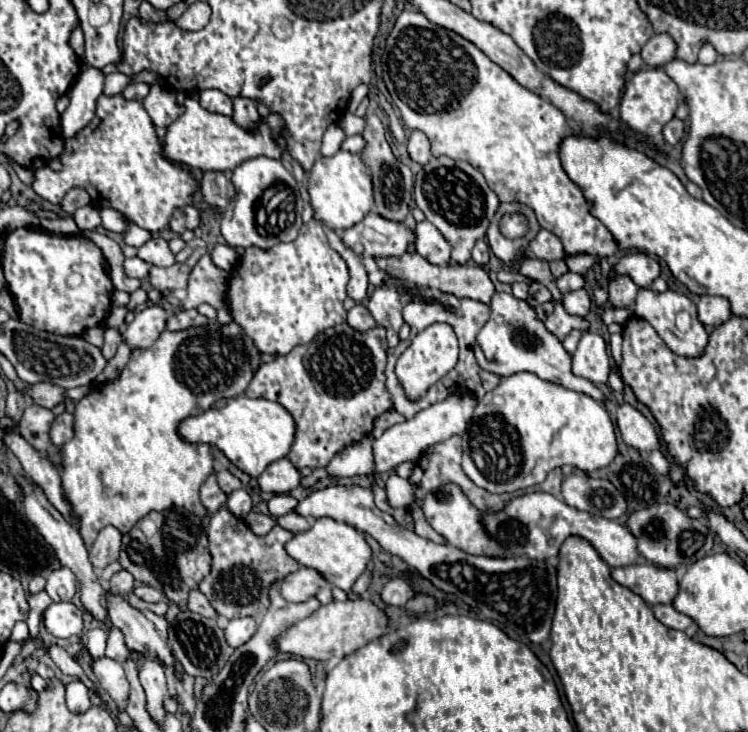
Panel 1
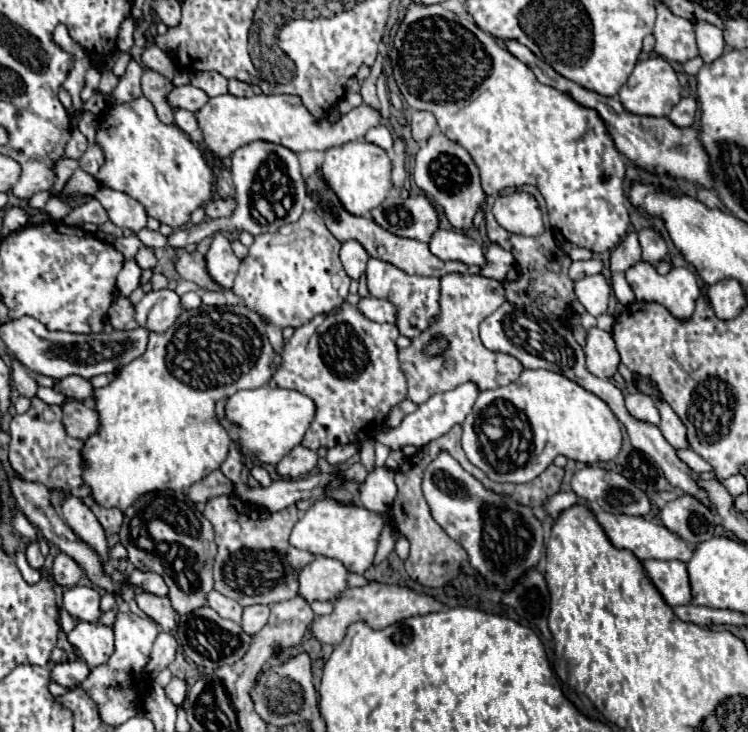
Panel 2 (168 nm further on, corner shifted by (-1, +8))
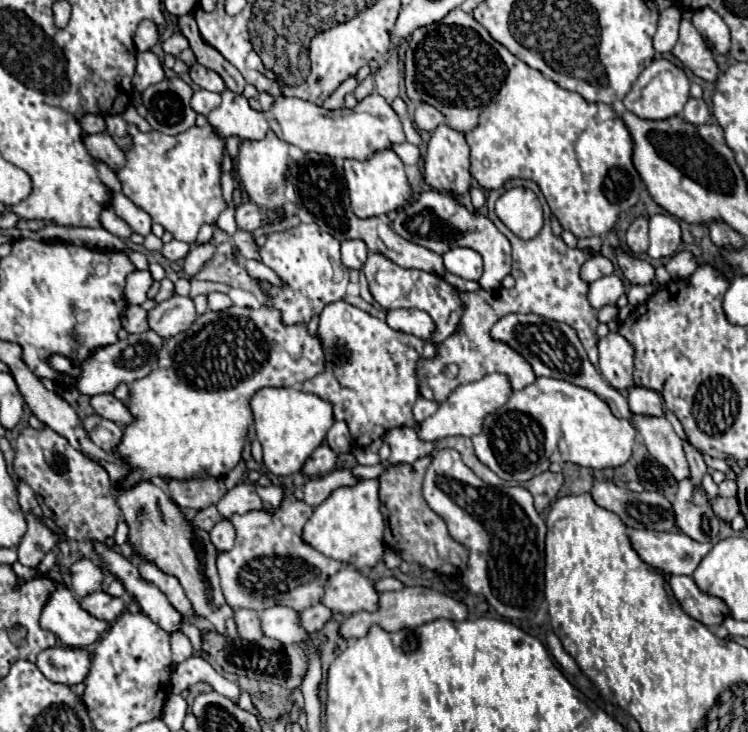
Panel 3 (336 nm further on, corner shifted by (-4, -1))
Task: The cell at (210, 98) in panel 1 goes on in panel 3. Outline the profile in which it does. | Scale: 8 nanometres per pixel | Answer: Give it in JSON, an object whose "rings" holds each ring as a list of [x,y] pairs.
{"rings":[[[196,63],[196,65],[190,67],[190,77],[192,77],[192,81],[194,81],[198,87],[202,87],[202,89],[206,89],[206,91],[222,93],[222,91],[226,89],[222,77],[216,75],[214,71],[206,69],[206,67],[200,67],[200,63]]]}

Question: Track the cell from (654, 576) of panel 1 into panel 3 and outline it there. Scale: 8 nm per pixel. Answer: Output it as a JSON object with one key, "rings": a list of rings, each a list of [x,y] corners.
{"rings":[[[672,575],[668,579],[672,593],[676,597],[676,601],[680,603],[682,611],[686,615],[690,615],[692,619],[714,627],[716,623],[720,623],[720,619],[724,619],[724,615],[728,615],[728,609],[724,607],[724,603],[720,603],[720,599],[712,599],[710,595],[704,595],[692,577],[686,575]]]}

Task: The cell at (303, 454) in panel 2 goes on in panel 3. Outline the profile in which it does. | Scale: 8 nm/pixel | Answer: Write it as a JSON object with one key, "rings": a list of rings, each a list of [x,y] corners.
{"rings":[[[320,445],[320,447],[310,455],[310,459],[304,463],[302,473],[308,475],[308,477],[324,475],[324,473],[328,473],[328,471],[334,469],[334,463],[336,463],[336,453],[334,453],[328,445]]]}

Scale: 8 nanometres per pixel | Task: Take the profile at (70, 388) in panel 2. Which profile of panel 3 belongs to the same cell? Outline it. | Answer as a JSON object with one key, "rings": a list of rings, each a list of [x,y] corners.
{"rings":[[[102,393],[102,395],[90,397],[90,405],[98,415],[102,415],[104,419],[110,419],[118,425],[128,425],[132,421],[132,415],[128,415],[126,405],[118,399],[114,399],[112,393]]]}

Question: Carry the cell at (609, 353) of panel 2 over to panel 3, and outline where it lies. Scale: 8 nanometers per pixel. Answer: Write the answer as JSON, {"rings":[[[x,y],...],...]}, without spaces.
{"rings":[[[610,331],[604,339],[598,341],[598,371],[600,375],[618,391],[626,391],[632,385],[632,359],[634,351],[628,341]]]}

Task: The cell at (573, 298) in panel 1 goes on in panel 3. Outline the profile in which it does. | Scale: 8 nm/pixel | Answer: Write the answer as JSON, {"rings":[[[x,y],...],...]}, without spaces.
{"rings":[[[608,275],[604,279],[598,279],[596,283],[590,283],[588,303],[594,309],[602,309],[604,305],[616,305],[616,301],[622,293],[624,293],[622,281],[616,275]]]}

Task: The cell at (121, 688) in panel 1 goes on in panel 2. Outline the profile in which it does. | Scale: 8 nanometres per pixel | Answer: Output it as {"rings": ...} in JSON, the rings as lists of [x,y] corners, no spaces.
{"rings":[[[75,622],[75,628],[67,632],[67,640],[79,648],[79,654],[93,668],[103,664],[113,652],[113,630],[97,622]]]}

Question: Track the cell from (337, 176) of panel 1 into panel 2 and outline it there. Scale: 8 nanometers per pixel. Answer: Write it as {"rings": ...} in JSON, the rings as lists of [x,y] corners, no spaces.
{"rings":[[[355,140],[339,148],[329,148],[325,152],[325,162],[321,166],[321,174],[327,184],[335,190],[347,212],[355,216],[369,216],[373,208],[377,208],[393,188],[391,182],[391,160],[383,148],[371,144],[367,140]]]}

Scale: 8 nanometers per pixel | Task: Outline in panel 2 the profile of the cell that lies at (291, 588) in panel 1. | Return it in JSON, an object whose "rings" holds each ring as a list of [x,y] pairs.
{"rings":[[[317,556],[299,574],[299,594],[307,602],[333,602],[347,590],[347,576],[349,572],[341,562]]]}

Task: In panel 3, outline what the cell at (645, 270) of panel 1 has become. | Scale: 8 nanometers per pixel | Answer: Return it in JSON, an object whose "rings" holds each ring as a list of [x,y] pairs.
{"rings":[[[672,215],[650,217],[650,247],[652,259],[664,259],[676,253],[680,245],[680,225]]]}

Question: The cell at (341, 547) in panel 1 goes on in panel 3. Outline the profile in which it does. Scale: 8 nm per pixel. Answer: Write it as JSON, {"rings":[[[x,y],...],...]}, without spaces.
{"rings":[[[372,479],[360,481],[356,487],[336,489],[314,509],[314,515],[304,525],[302,541],[326,557],[356,567],[360,573],[374,569],[384,555],[384,519],[380,513],[378,488],[378,479]]]}

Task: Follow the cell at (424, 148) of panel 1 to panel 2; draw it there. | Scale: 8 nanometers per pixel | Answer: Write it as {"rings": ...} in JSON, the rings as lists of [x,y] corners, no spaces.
{"rings":[[[415,110],[411,120],[411,130],[413,130],[413,138],[419,144],[423,144],[437,130],[437,120],[427,110]]]}

